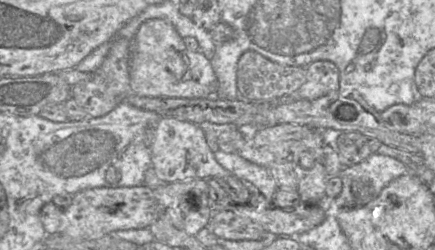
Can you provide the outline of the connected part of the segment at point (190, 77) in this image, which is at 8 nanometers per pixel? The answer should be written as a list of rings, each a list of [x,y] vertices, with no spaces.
[[[151,19],[137,30],[131,45],[129,64],[131,93],[138,96],[160,98],[209,98],[216,94],[218,80],[211,61],[200,52],[192,52],[185,46],[183,38],[174,26],[163,19]]]

